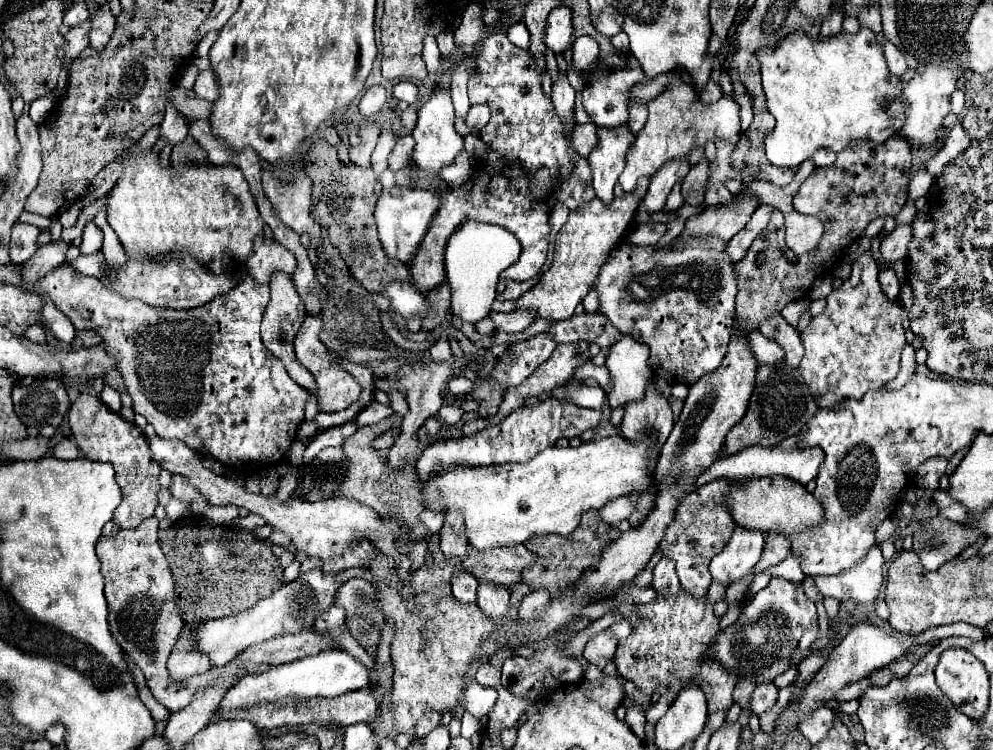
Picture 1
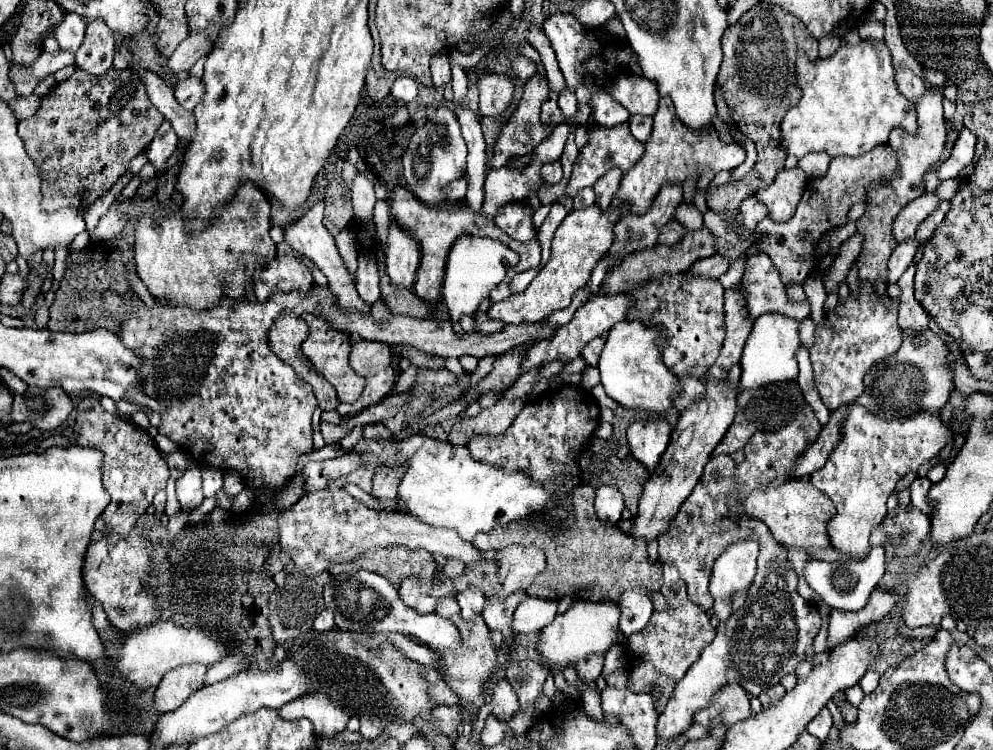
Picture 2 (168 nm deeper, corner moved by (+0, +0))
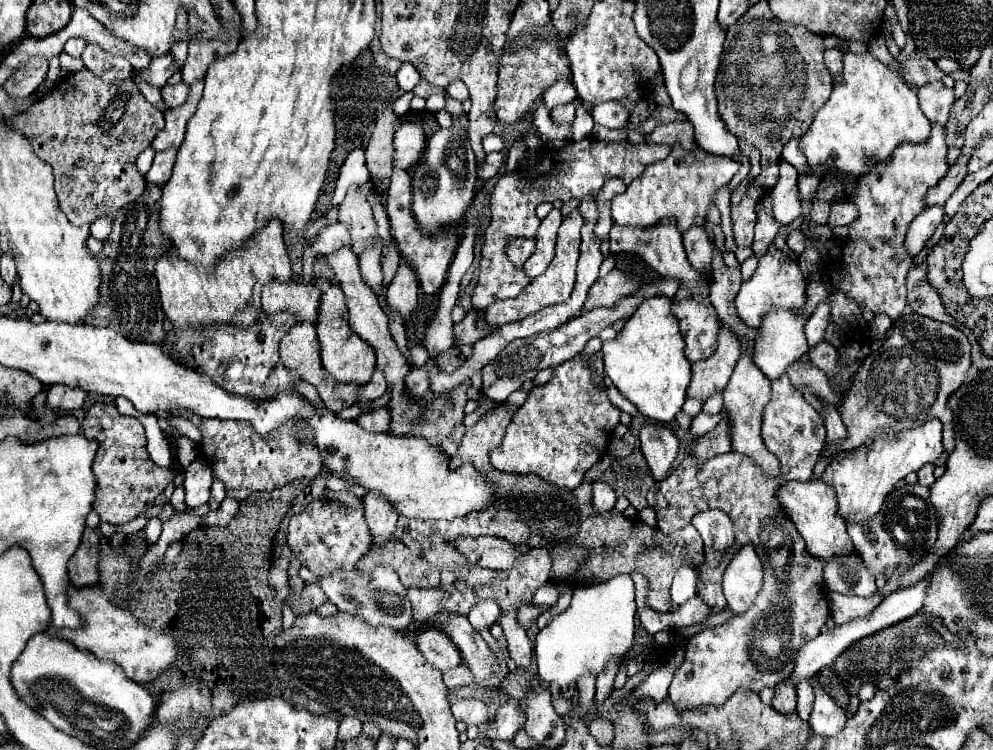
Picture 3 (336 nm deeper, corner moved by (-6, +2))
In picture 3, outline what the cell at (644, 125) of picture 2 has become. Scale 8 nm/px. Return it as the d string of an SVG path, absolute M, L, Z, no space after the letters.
M673 121L673 123L661 123L651 133L645 135L647 143L667 143L675 145L681 143L685 149L691 149L693 139L693 125L689 121Z

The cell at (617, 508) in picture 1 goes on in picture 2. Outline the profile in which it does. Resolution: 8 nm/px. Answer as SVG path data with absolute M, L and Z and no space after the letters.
M601 485L595 489L595 513L603 523L619 523L621 519L621 511L623 511L623 495L619 489L609 487L609 485Z

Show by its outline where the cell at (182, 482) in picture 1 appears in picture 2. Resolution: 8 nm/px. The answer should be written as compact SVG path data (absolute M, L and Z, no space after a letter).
M191 463L187 471L177 479L177 499L183 511L191 511L201 505L201 469L195 463Z

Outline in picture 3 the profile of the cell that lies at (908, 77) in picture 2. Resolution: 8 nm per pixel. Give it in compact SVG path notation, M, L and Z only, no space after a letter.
M933 81L917 87L917 97L921 111L929 117L931 123L941 123L941 125L947 123L949 109L955 101L951 89L947 89L941 81Z

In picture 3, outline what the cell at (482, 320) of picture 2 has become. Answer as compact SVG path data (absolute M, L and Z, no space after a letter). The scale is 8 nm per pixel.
M471 309L471 311L467 311L467 315L461 323L453 325L453 333L457 335L457 339L461 343L471 343L473 345L475 341L489 335L489 329L479 329L477 327L477 319L479 319L479 313L475 309Z

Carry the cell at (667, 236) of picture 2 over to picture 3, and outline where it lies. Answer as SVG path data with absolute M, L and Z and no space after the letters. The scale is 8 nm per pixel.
M693 225L691 229L687 229L687 233L683 233L683 245L685 245L689 263L699 265L695 269L709 269L711 257L713 257L713 247L711 247L711 241L709 241L707 233L703 231L703 227Z

